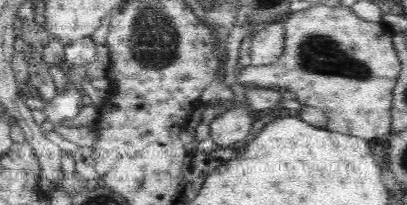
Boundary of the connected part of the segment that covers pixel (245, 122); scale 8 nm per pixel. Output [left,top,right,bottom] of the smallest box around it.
[209,106,253,148]

